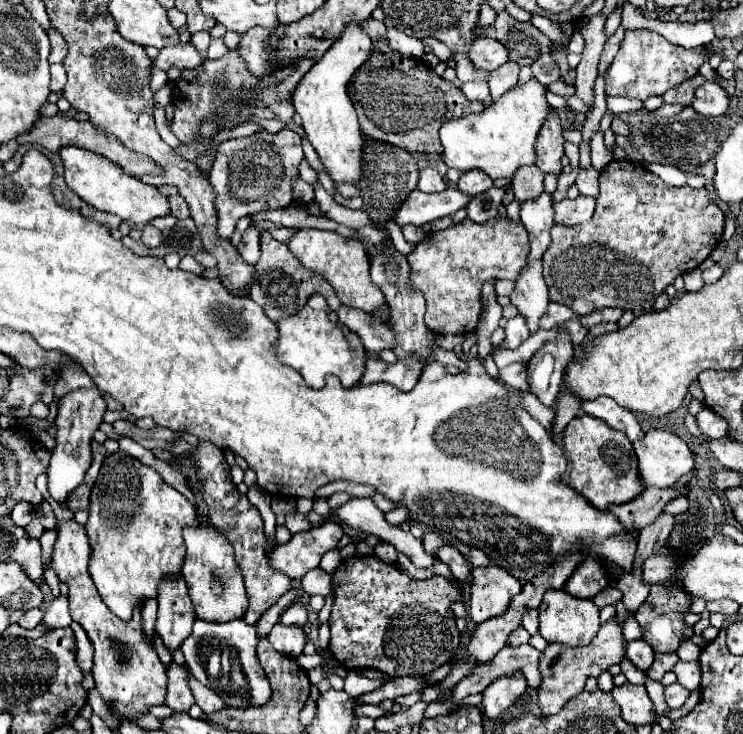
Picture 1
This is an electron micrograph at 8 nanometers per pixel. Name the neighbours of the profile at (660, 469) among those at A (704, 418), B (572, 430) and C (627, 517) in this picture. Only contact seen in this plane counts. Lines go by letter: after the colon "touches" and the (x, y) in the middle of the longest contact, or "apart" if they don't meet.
A: apart
B: touches (638, 465)
C: touches (660, 486)

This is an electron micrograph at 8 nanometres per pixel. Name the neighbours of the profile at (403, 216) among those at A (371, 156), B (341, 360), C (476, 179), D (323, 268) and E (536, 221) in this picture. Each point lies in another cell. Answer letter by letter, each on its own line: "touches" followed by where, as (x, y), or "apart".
A: touches (403, 202)
B: apart
C: touches (462, 191)
D: apart
E: apart

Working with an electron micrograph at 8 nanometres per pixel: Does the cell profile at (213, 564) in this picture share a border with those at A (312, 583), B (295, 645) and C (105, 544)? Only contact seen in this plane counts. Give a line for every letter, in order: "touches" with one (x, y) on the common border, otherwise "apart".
A: apart
B: apart
C: touches (185, 546)

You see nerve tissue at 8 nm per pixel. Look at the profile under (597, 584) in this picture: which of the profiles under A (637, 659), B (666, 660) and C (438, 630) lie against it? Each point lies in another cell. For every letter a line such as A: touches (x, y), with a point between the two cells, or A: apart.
A: apart
B: apart
C: apart

